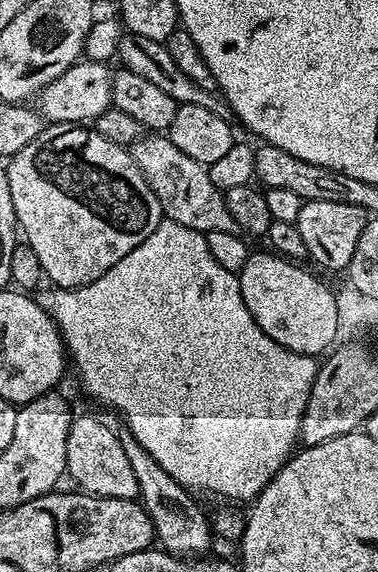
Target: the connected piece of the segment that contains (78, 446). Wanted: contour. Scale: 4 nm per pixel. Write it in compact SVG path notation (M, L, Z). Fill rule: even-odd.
M76 417L72 421L67 441L67 474L84 494L96 494L98 498L139 497L137 475L125 456L125 448L121 448L121 440L117 440L115 430L91 418Z

